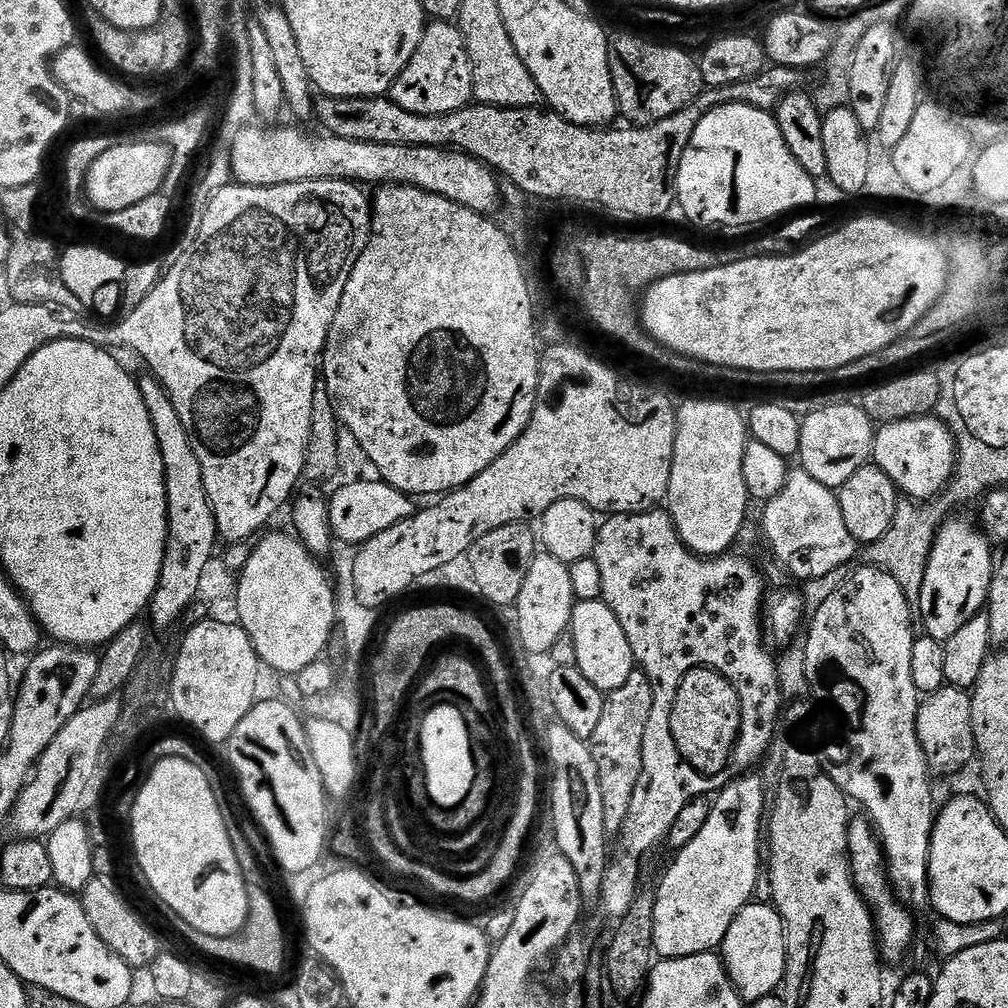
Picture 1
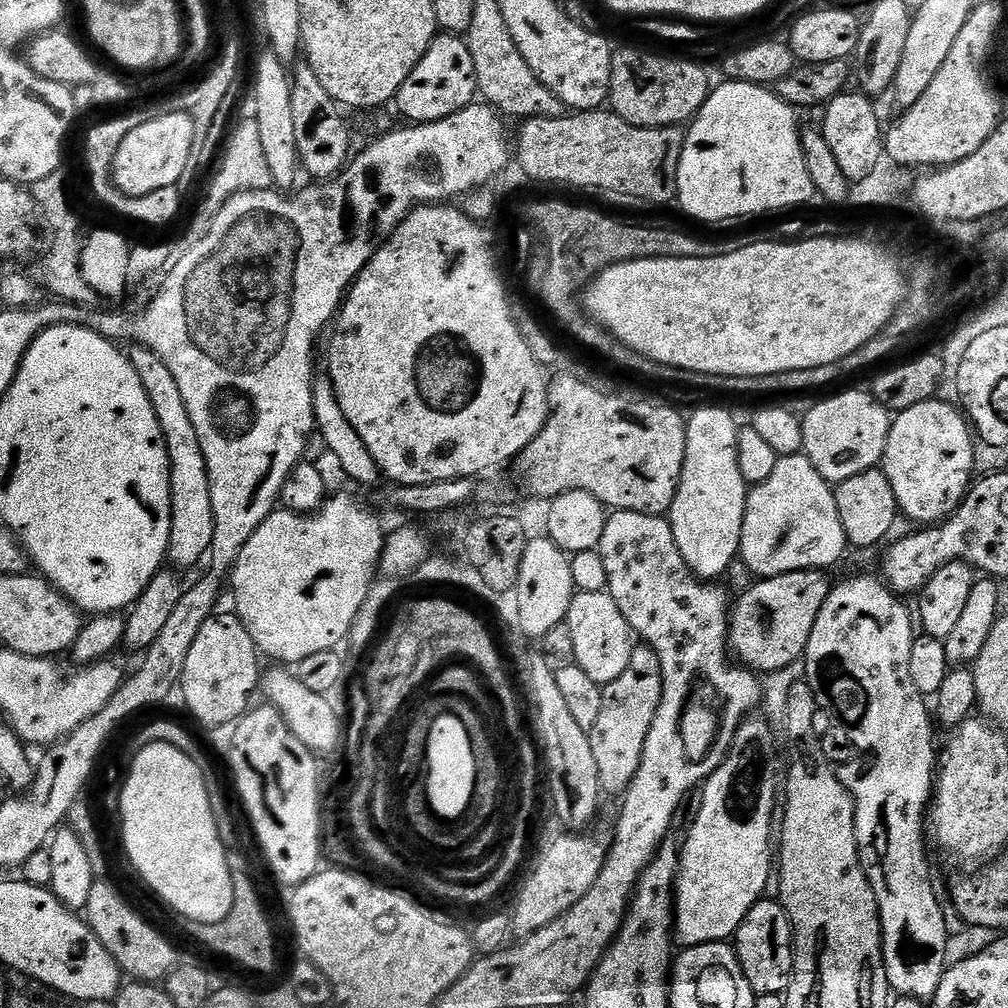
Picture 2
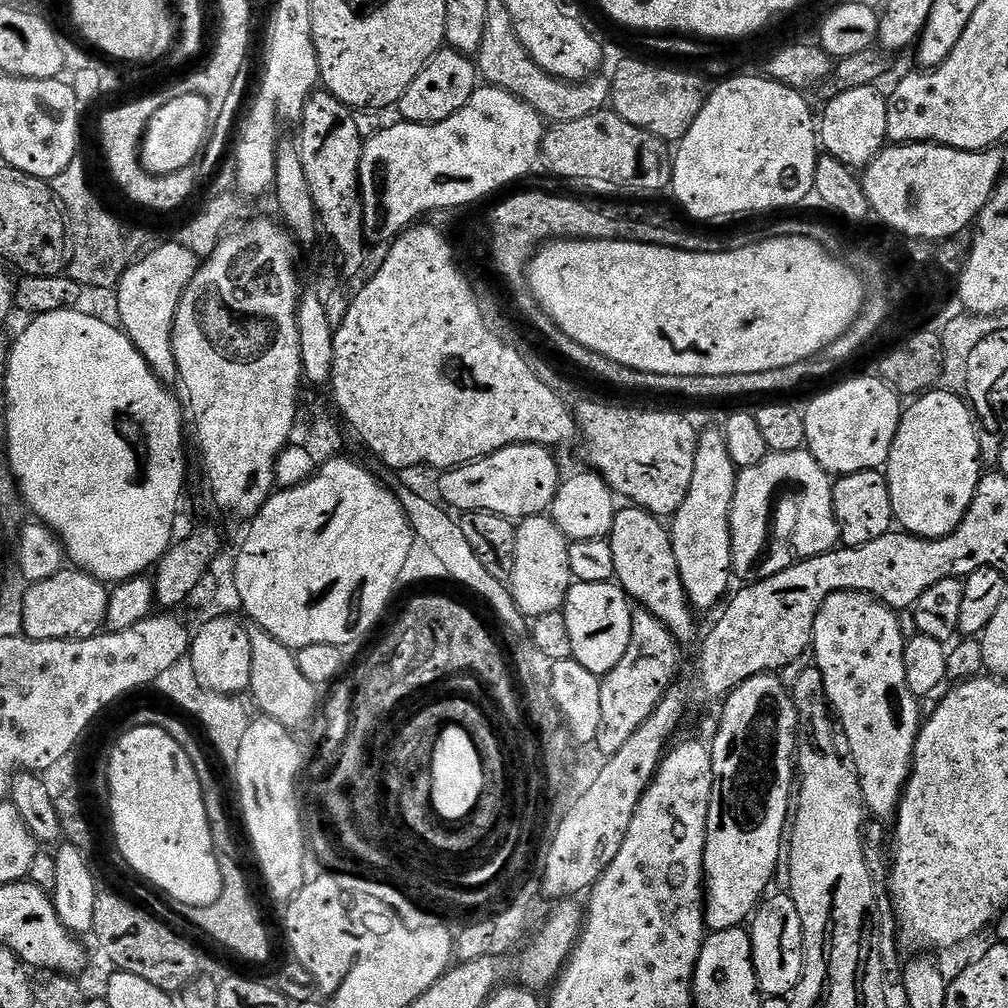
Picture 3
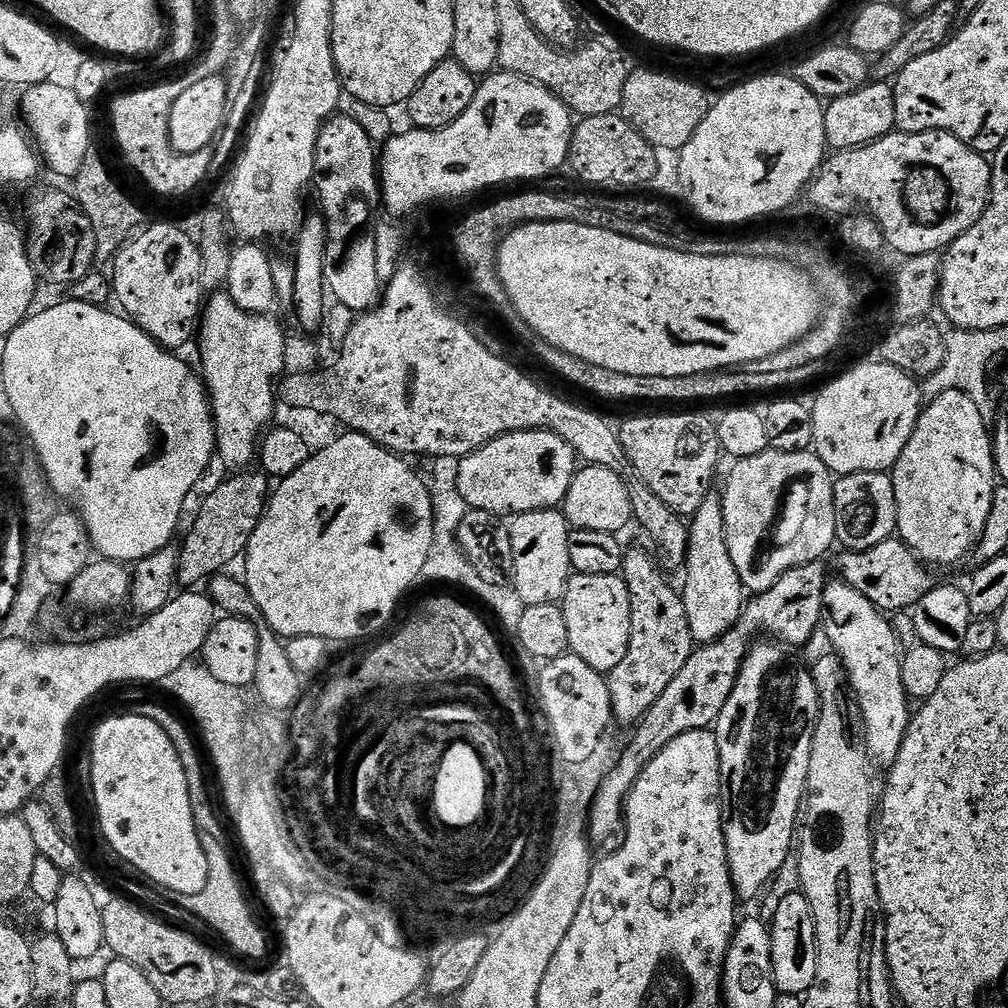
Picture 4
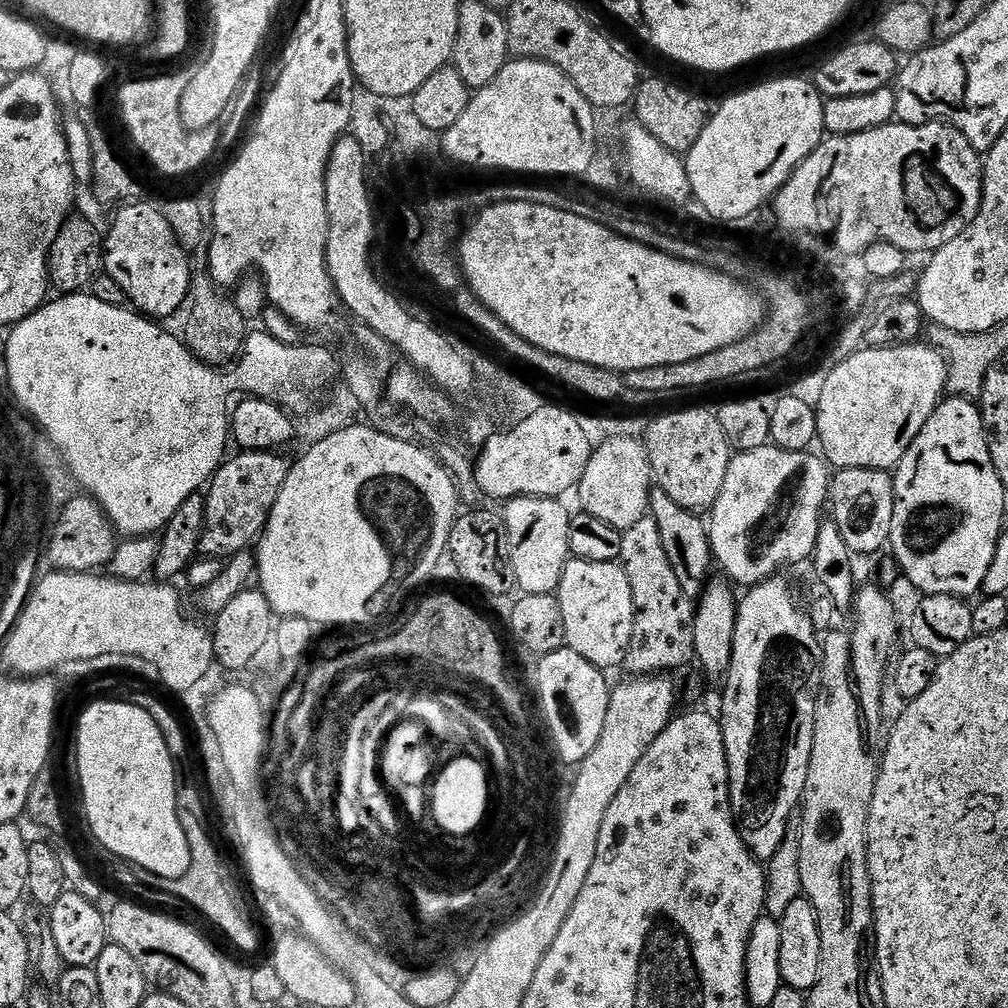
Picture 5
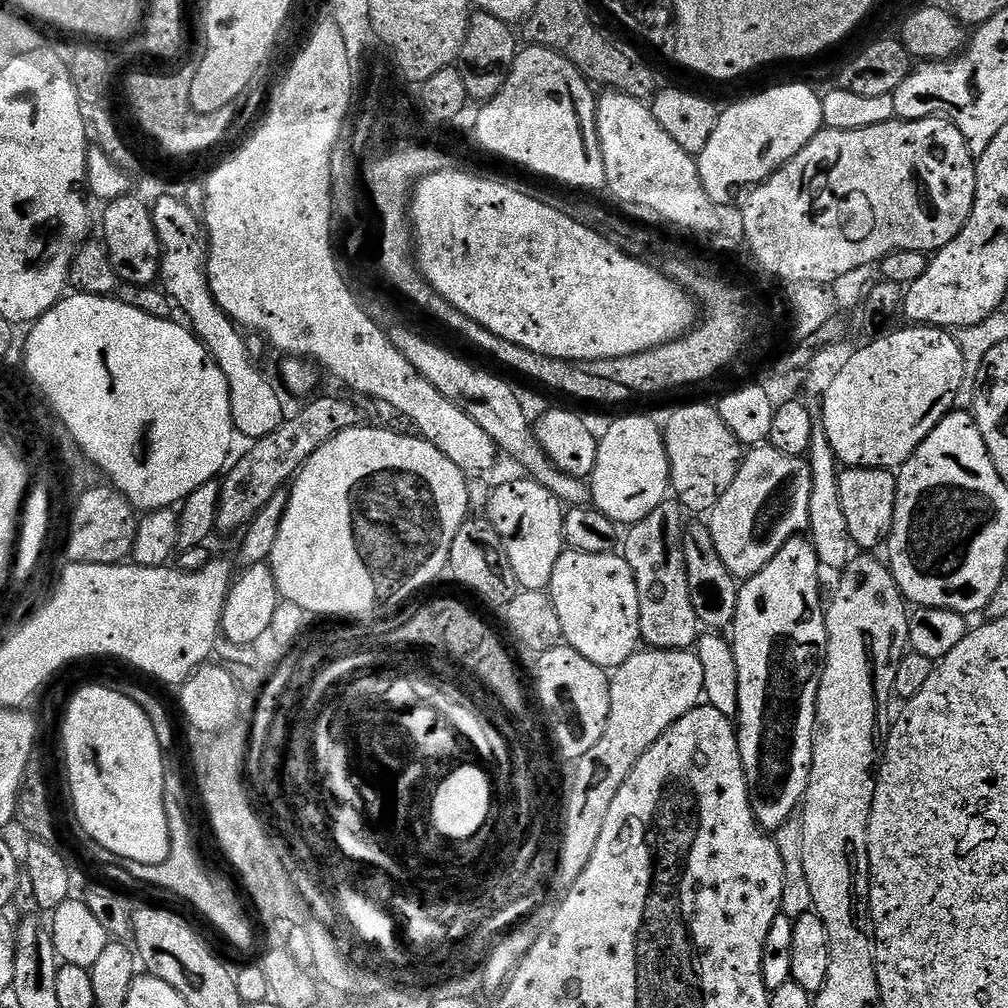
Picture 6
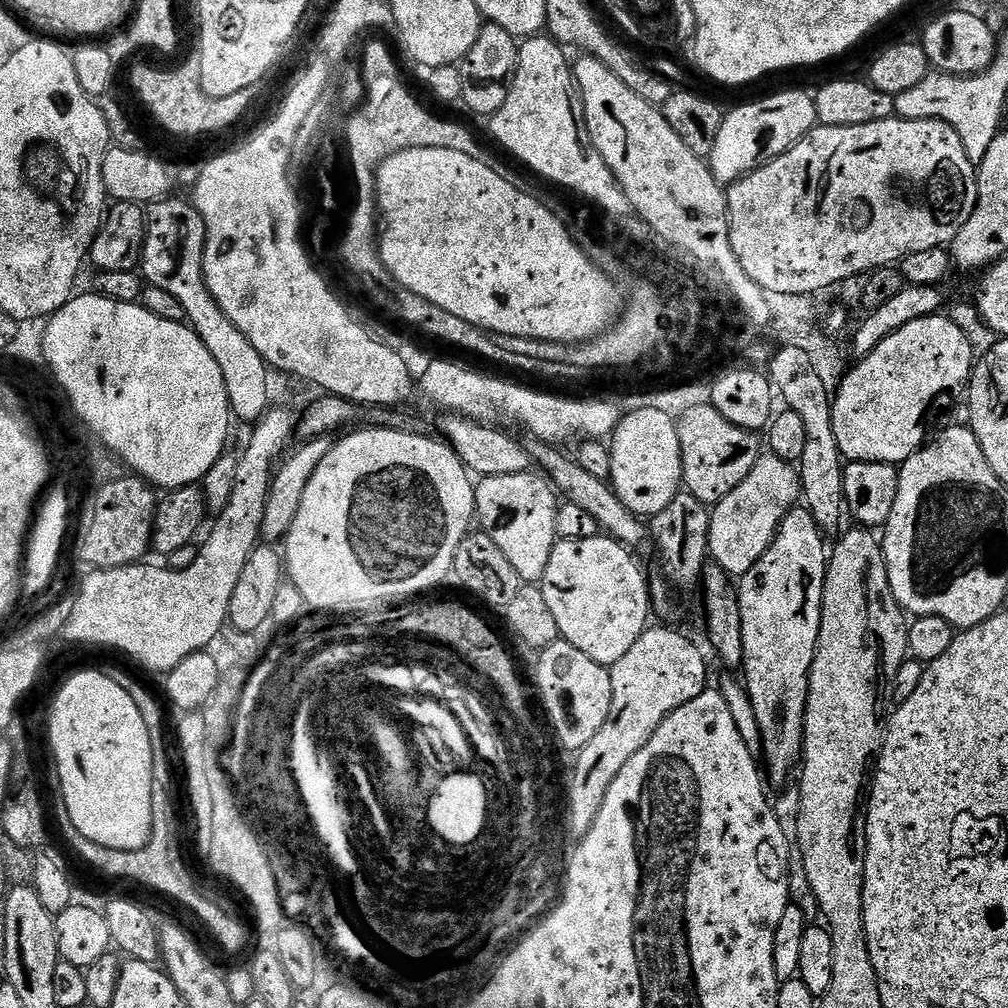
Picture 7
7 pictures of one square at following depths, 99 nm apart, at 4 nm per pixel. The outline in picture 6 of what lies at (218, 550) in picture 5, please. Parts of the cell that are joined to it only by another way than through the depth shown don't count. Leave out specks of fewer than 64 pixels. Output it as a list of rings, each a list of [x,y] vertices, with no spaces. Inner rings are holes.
[[[320,396],[309,399],[297,416],[289,415],[280,428],[266,434],[251,445],[253,447],[223,473],[220,485],[220,509],[216,519],[216,532],[236,532],[248,527],[274,494],[285,491],[286,485],[299,473],[311,456],[330,438],[347,428],[361,423],[360,412],[348,400],[336,396]]]

